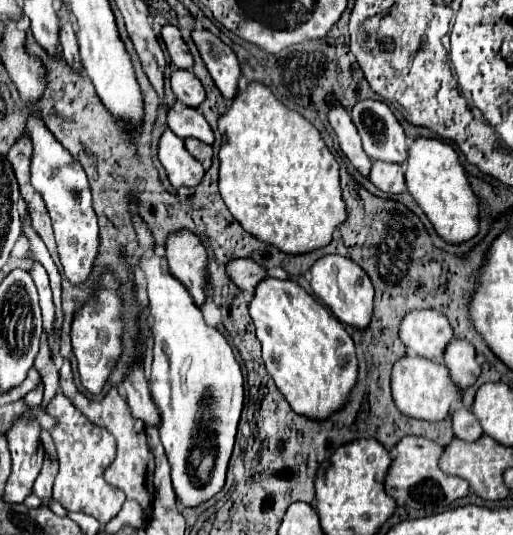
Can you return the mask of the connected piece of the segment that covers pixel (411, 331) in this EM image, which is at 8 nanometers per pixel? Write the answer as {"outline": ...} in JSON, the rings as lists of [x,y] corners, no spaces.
{"outline":[[[415,310],[409,312],[401,322],[401,340],[409,354],[439,358],[453,340],[453,328],[437,310]]]}

